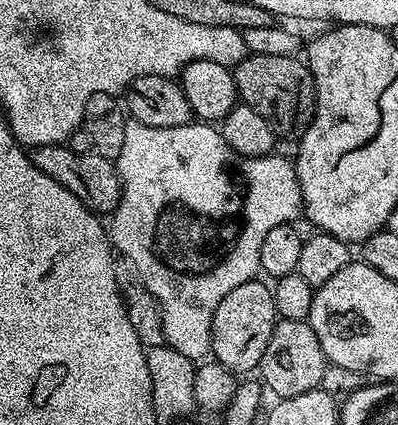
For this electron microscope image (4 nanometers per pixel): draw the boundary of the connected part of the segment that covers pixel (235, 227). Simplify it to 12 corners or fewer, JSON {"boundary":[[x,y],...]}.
{"boundary":[[130,120],[113,249],[165,345],[220,300],[303,213],[293,161],[217,125]]}

